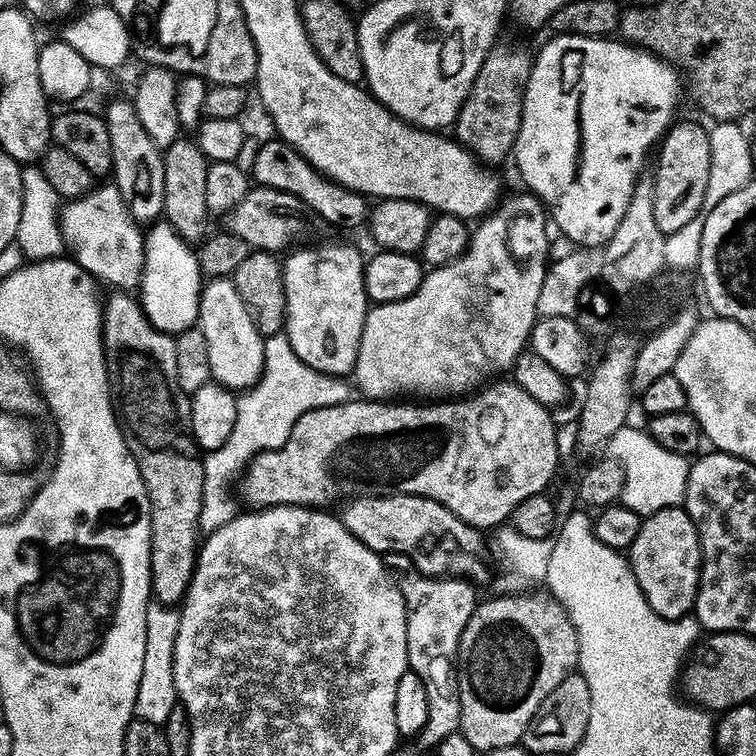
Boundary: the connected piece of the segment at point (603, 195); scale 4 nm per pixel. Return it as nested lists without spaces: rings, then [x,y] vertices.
[[[553,35],[552,40],[548,40],[544,44],[544,49],[539,53],[535,53],[532,61],[532,73],[528,79],[528,85],[526,86],[526,94],[524,95],[524,109],[522,110],[522,126],[520,127],[520,133],[516,139],[516,146],[514,149],[514,161],[520,167],[520,176],[525,180],[527,187],[539,197],[540,201],[547,208],[553,225],[560,228],[558,229],[563,235],[570,237],[578,246],[603,246],[608,243],[608,240],[614,234],[614,230],[618,226],[619,222],[622,222],[622,217],[626,214],[626,207],[630,206],[630,194],[634,190],[638,177],[641,175],[642,169],[640,167],[644,164],[644,159],[648,156],[648,151],[653,151],[654,145],[663,137],[664,133],[672,127],[674,123],[674,117],[672,115],[676,112],[676,107],[680,104],[680,92],[682,96],[682,76],[677,69],[673,68],[671,64],[660,59],[659,56],[653,56],[652,53],[643,51],[619,38],[601,38],[599,36],[557,36]]]

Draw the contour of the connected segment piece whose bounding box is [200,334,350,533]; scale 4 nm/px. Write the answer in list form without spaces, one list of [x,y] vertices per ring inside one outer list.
[[[277,334],[267,337],[264,350],[263,376],[237,399],[236,421],[234,430],[230,430],[230,438],[226,438],[226,442],[222,442],[218,450],[203,457],[204,505],[200,515],[200,527],[205,533],[226,526],[226,522],[238,515],[237,501],[228,487],[231,484],[233,487],[234,481],[255,456],[260,452],[281,448],[290,438],[302,414],[315,408],[345,404],[350,399],[347,384],[349,381],[338,376],[327,376],[306,366],[306,362],[302,362],[298,354],[294,354],[294,346],[290,346],[287,336]]]

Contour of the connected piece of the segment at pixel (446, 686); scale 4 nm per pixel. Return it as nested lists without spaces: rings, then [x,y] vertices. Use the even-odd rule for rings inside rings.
[[[411,575],[398,580],[408,611],[406,650],[409,669],[422,678],[429,703],[426,726],[422,726],[418,743],[432,750],[442,742],[442,738],[446,738],[446,734],[460,731],[462,698],[456,677],[456,655],[460,649],[460,635],[462,630],[466,630],[466,622],[470,622],[472,611],[476,609],[478,595],[464,578]]]

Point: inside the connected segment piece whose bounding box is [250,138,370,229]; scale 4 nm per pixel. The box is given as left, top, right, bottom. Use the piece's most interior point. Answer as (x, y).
(279, 166)

